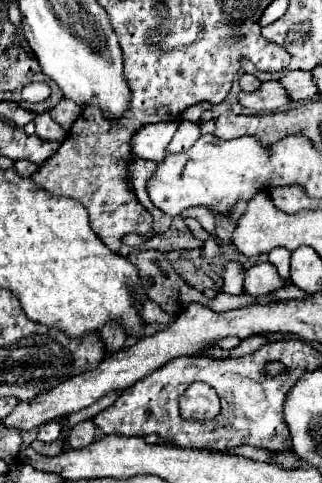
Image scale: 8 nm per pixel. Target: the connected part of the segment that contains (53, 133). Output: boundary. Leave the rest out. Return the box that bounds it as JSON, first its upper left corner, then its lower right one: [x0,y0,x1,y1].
[34,112,66,142]

